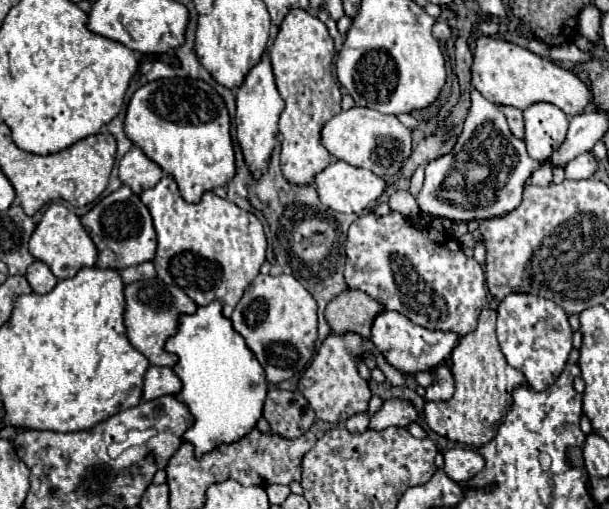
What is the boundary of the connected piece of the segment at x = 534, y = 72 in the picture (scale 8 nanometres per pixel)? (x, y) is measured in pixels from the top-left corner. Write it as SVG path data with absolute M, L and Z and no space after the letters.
M486 35L478 37L476 41L472 63L472 87L494 105L512 105L524 111L534 103L546 101L560 107L570 117L580 115L592 99L590 89L572 71L556 65L552 59L534 55L532 51L516 43Z

